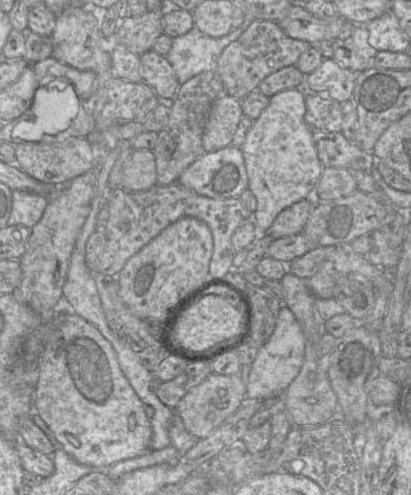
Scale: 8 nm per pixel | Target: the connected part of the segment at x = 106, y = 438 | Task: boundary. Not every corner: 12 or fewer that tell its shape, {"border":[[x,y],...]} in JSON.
{"border":[[55,316],[33,410],[82,465],[150,450],[111,343]]}

